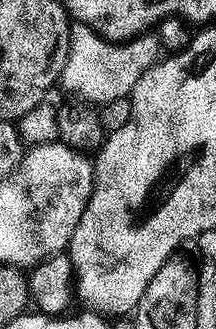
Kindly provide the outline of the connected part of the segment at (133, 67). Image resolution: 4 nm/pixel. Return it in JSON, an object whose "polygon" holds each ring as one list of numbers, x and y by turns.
{"polygon":[[87,24,70,25,70,41,67,44,66,61,60,69,62,88,67,97,77,98,91,106,101,106,116,98,129,96,146,73,159,59,159,42,151,38,135,38,129,42,111,42,102,39]]}

